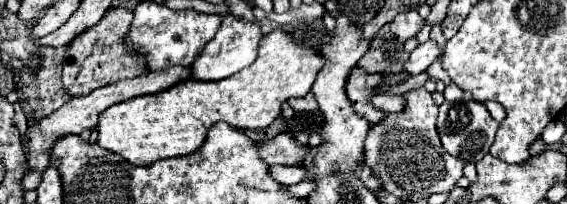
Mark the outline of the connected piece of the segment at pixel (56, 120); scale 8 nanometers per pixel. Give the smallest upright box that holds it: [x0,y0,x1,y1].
[27,67,189,171]

